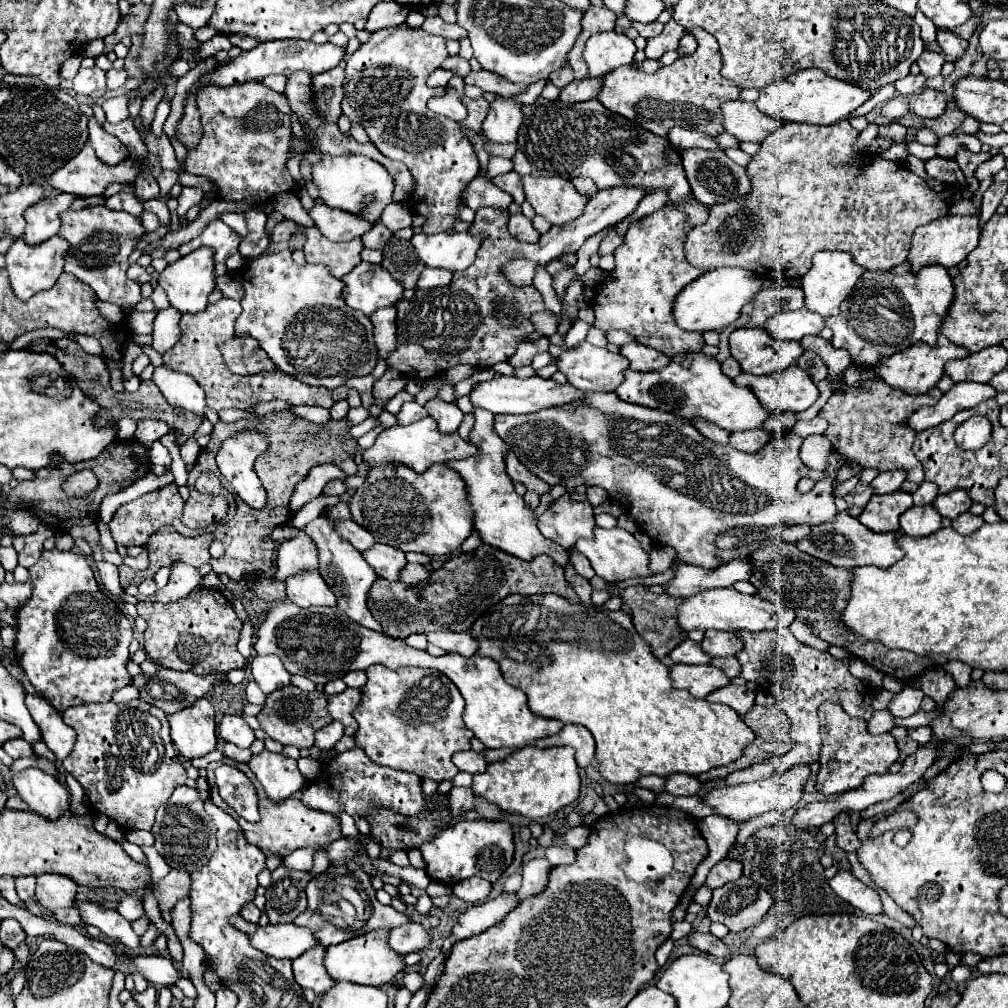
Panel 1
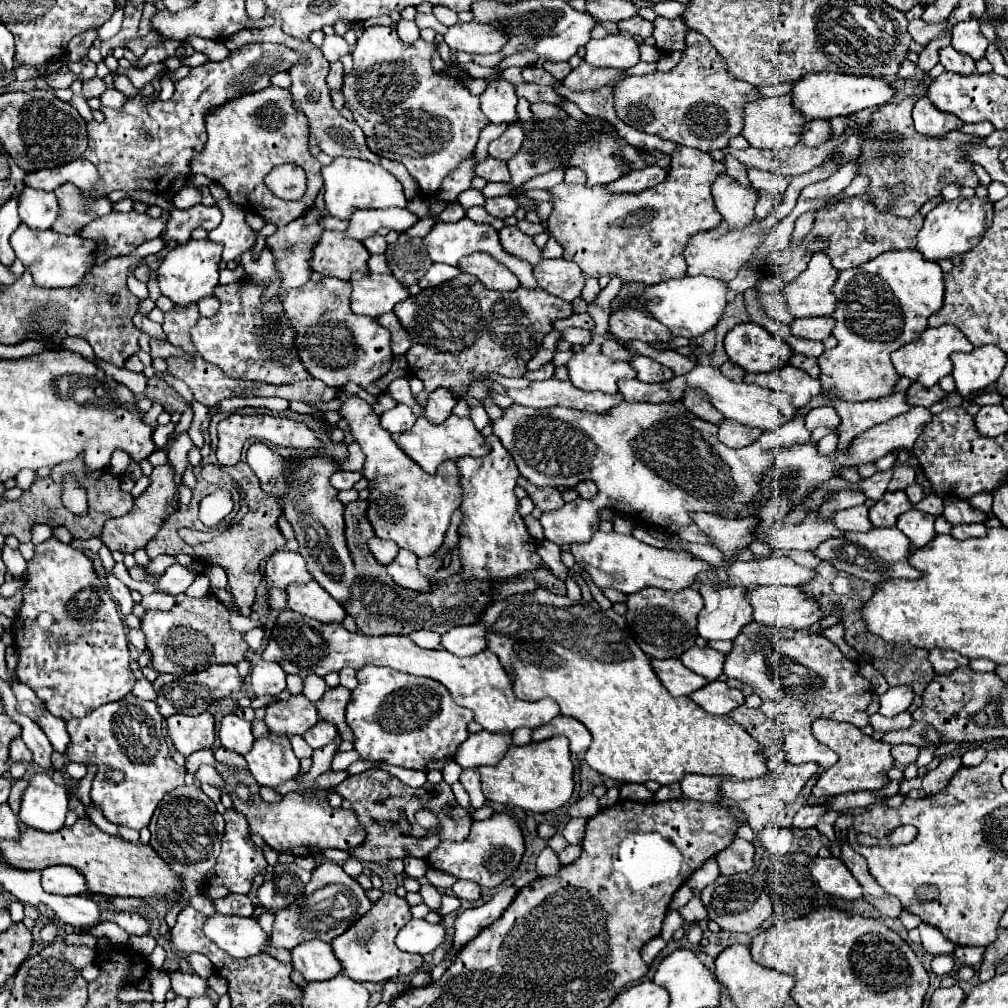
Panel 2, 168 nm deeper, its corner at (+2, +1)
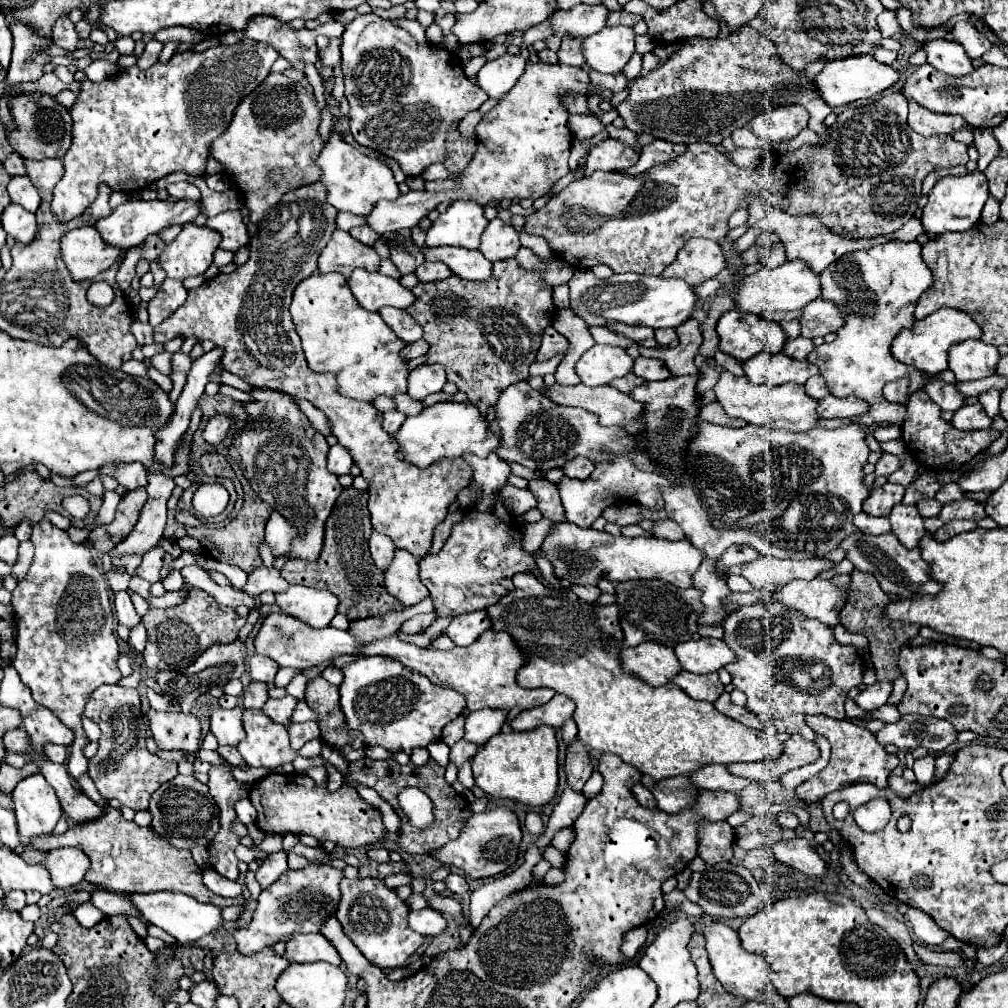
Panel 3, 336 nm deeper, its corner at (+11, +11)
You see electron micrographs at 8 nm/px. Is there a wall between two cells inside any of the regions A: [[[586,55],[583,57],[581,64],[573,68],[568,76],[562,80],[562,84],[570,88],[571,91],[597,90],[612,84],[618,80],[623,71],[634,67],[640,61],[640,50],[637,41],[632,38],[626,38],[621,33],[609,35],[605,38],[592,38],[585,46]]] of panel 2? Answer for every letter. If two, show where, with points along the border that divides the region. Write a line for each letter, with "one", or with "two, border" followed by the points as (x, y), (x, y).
A: two, border (583, 58), (586, 62), (597, 67), (614, 68), (622, 71)

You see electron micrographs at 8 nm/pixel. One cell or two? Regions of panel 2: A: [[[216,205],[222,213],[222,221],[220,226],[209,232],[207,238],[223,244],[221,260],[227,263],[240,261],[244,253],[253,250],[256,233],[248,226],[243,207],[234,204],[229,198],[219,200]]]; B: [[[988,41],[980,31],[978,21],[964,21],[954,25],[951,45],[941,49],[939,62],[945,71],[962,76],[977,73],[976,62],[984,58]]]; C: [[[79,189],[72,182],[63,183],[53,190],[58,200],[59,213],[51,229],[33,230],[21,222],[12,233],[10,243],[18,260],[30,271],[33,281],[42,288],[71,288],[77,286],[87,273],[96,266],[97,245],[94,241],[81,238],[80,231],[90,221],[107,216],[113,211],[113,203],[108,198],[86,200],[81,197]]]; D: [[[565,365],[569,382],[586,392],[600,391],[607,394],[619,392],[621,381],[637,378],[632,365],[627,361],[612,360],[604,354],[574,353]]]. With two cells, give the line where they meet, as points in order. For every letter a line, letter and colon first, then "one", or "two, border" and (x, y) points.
A: one
B: two, border (950, 45), (961, 53), (968, 55), (975, 62)
C: two, border (50, 229), (57, 233), (78, 235)
D: one

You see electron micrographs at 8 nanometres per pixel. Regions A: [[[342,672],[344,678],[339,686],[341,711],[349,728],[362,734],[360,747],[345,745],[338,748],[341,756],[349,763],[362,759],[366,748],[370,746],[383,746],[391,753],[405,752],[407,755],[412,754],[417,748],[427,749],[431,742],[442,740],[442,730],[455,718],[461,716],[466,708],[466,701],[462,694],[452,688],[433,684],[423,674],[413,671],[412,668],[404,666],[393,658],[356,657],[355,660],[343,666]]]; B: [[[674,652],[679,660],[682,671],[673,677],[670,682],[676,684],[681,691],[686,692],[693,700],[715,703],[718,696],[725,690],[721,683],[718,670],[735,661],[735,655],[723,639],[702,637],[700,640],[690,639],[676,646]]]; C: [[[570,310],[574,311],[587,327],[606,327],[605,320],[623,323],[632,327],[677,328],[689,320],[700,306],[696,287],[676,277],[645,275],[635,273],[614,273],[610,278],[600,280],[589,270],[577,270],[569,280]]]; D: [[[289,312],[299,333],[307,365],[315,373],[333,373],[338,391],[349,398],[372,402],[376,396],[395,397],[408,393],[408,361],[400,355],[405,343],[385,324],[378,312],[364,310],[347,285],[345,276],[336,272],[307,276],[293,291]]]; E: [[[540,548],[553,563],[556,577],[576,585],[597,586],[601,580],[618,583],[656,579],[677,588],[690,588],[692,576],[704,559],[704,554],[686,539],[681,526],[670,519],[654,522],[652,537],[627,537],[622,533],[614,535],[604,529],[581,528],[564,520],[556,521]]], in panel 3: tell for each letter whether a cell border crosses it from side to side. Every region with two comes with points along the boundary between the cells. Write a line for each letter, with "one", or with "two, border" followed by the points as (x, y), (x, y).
A: one
B: two, border (682, 670), (685, 669), (698, 674), (717, 672)
C: one
D: one
E: two, border (652, 537), (663, 537), (672, 540), (685, 539)

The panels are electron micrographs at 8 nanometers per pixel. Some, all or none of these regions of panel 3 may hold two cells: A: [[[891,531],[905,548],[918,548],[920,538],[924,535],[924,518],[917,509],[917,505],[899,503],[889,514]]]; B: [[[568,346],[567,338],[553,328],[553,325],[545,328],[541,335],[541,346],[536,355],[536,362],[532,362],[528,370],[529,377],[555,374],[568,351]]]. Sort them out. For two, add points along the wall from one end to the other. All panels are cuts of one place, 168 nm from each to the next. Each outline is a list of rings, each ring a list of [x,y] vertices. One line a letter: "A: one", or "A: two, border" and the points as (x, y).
A: one
B: two, border (565, 352), (555, 353), (542, 361), (536, 360)

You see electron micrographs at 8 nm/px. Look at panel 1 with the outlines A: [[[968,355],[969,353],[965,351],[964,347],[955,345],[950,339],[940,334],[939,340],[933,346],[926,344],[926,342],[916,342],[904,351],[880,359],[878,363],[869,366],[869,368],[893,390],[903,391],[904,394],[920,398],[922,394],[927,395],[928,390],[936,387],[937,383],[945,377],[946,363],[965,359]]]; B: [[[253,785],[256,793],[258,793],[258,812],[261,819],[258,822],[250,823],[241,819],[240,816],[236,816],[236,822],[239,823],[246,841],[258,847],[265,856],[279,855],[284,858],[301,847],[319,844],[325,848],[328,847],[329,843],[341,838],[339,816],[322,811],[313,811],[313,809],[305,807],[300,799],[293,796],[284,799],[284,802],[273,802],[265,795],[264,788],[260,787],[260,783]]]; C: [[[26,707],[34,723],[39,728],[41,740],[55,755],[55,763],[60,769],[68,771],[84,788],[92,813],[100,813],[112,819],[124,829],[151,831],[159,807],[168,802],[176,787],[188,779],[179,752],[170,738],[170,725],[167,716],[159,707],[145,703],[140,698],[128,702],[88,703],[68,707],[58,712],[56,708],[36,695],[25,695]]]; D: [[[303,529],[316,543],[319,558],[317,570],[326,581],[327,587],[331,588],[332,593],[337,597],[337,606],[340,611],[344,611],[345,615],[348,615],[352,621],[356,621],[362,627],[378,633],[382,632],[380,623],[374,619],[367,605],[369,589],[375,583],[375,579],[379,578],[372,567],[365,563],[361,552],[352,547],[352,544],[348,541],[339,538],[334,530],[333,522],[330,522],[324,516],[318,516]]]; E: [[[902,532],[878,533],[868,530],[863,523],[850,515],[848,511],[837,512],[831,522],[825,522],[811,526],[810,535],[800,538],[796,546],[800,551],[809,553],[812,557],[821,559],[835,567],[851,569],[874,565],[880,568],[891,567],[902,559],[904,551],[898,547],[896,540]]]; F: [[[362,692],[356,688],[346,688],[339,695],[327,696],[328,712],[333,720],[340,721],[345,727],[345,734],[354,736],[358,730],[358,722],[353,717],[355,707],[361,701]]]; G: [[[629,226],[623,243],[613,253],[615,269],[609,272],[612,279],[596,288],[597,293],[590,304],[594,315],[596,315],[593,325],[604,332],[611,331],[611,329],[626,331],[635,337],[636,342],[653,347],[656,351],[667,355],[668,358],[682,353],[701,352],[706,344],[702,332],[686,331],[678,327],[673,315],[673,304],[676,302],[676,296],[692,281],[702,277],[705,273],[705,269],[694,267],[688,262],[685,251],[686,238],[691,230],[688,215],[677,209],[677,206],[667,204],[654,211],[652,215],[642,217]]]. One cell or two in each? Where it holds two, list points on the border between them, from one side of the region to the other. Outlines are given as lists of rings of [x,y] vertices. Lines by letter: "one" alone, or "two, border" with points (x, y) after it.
A: one
B: one
C: two, border (61, 712), (63, 720), (74, 731), (74, 743), (73, 749), (59, 766)
D: one
E: one
F: one
G: one

